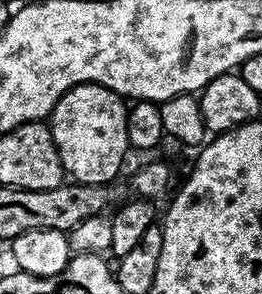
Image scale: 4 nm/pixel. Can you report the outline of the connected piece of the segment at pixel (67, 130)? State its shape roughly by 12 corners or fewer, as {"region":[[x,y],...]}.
{"region":[[76,86],[51,129],[74,183],[103,186],[130,149],[126,103]]}

